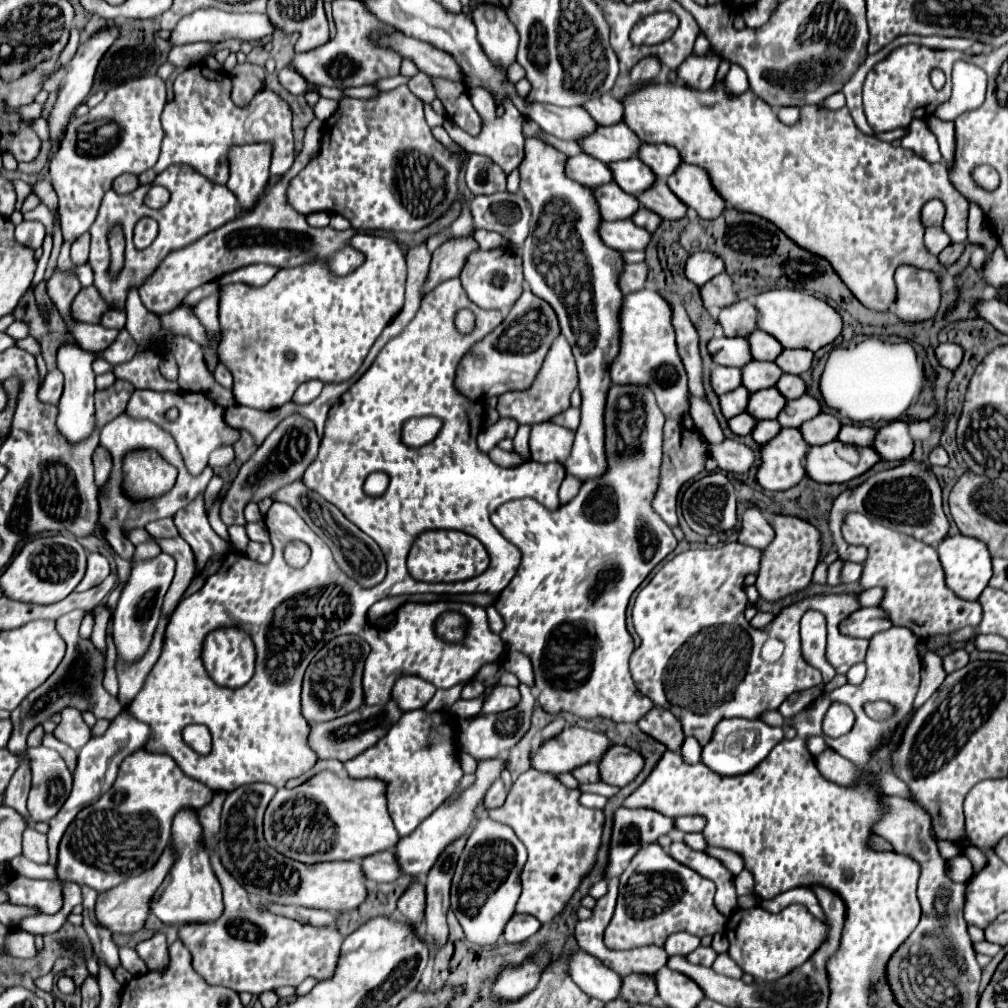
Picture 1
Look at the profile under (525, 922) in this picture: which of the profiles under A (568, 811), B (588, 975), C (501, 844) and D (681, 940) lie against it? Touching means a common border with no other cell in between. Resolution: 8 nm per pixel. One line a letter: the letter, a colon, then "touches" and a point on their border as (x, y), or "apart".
A: touches (530, 914)
B: apart
C: touches (505, 925)
D: apart

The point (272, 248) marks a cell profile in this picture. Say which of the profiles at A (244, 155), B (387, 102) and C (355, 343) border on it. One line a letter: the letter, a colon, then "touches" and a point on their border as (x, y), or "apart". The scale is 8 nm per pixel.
A: touches (256, 205)
B: touches (299, 172)
C: touches (350, 271)

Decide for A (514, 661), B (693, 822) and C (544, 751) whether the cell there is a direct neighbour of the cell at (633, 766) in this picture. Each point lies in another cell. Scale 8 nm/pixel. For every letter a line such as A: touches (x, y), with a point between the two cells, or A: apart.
A: apart
B: apart
C: touches (603, 753)

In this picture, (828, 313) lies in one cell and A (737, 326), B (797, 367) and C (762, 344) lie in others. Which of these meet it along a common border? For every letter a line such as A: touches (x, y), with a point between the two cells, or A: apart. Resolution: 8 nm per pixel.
A: touches (756, 312)
B: touches (799, 348)
C: touches (772, 336)

